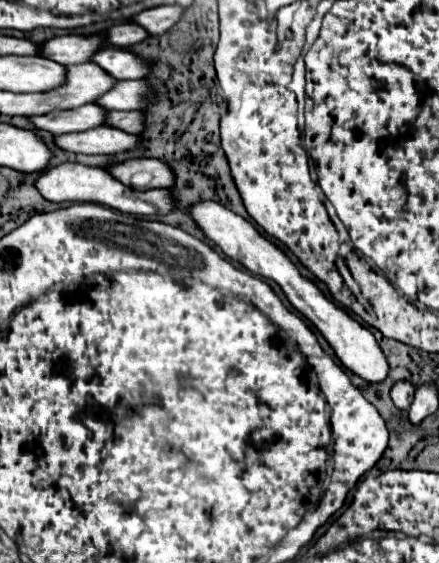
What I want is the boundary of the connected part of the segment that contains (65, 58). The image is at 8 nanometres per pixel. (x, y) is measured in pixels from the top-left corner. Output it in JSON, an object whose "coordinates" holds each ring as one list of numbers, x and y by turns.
{"coordinates":[[70,34,70,36,58,36,46,40,44,44,40,44,40,48,44,48,44,58,68,66,68,64,88,62,100,44,102,44,102,36,84,38]]}

